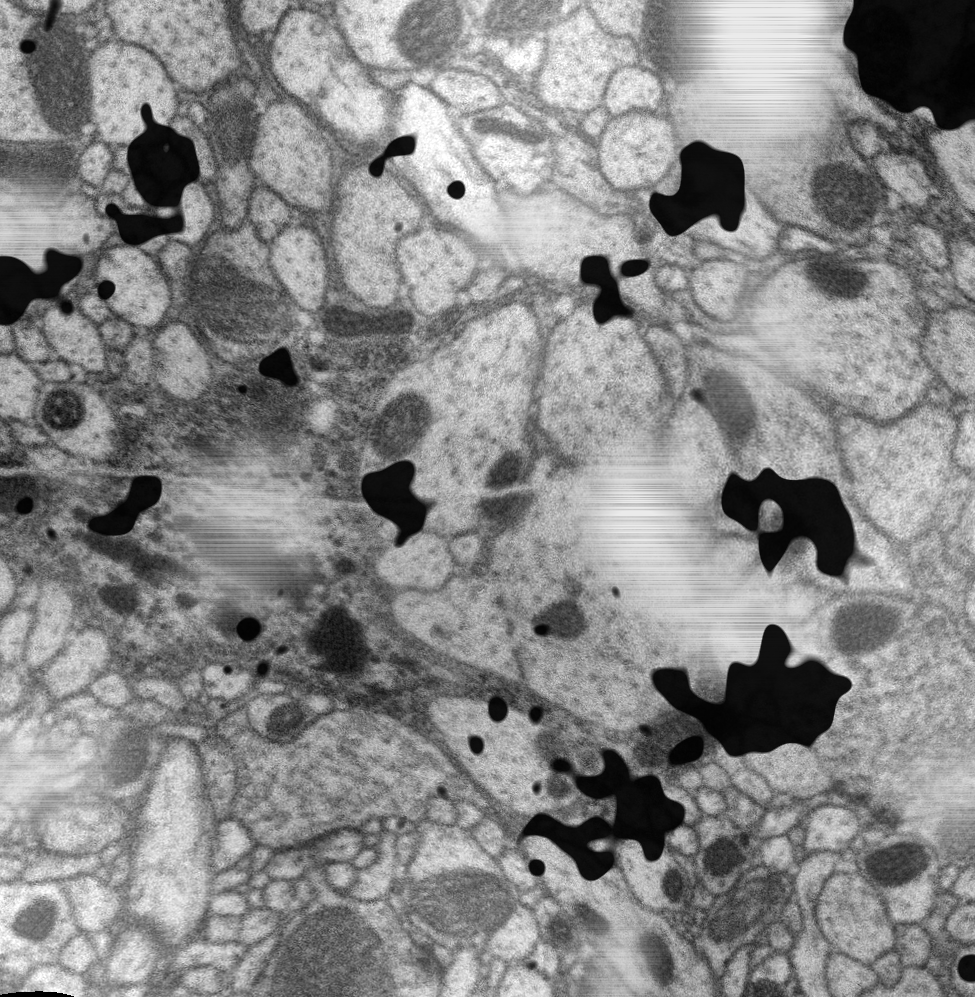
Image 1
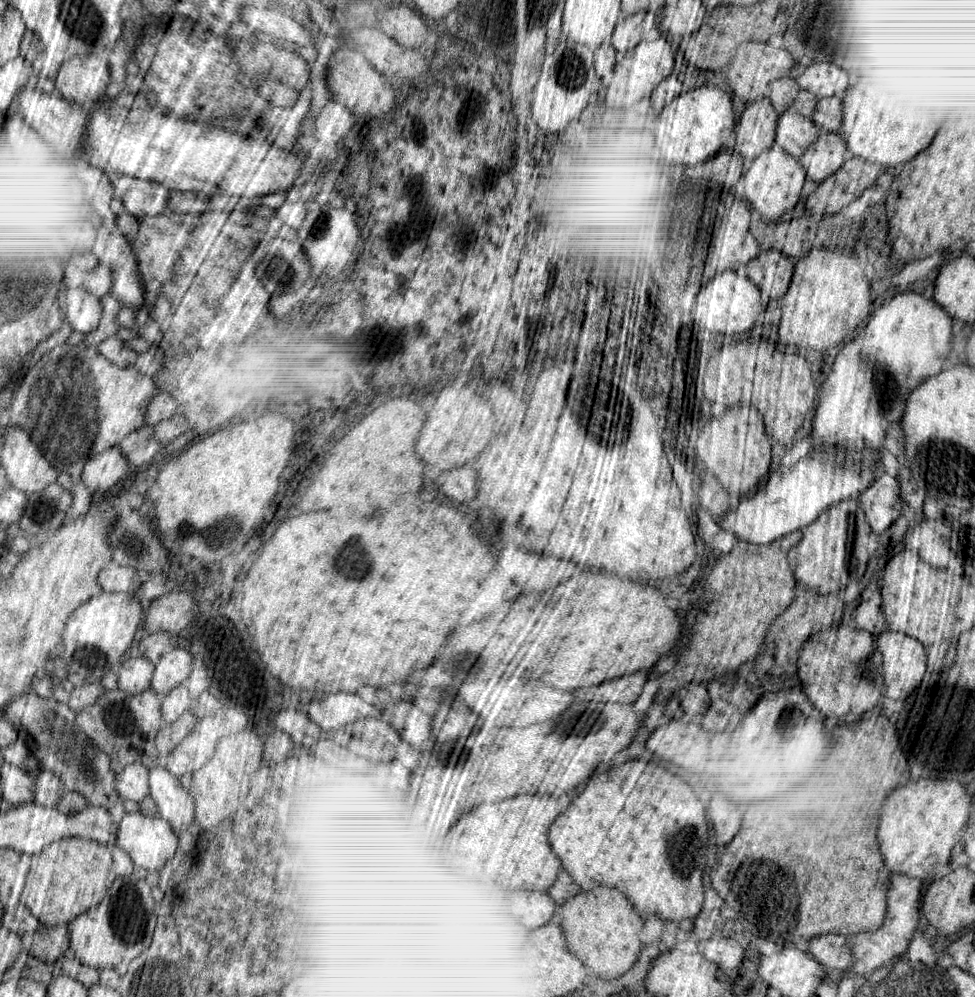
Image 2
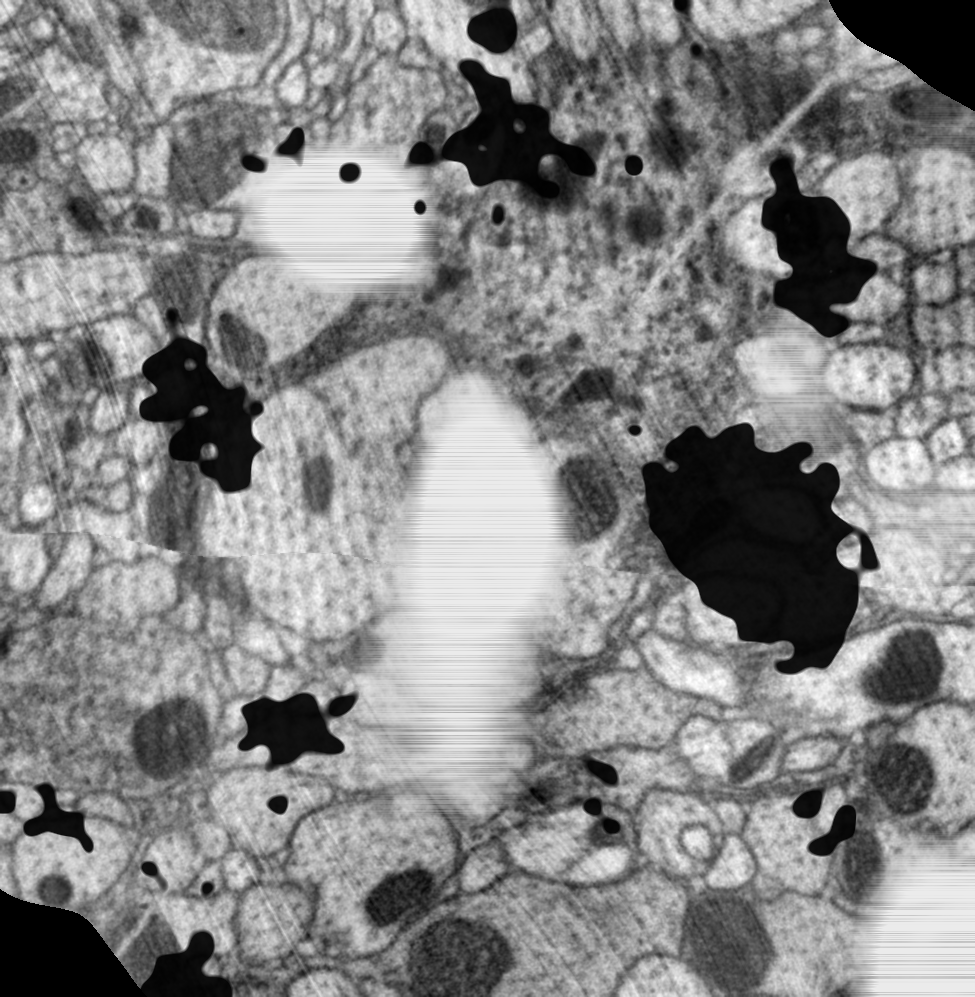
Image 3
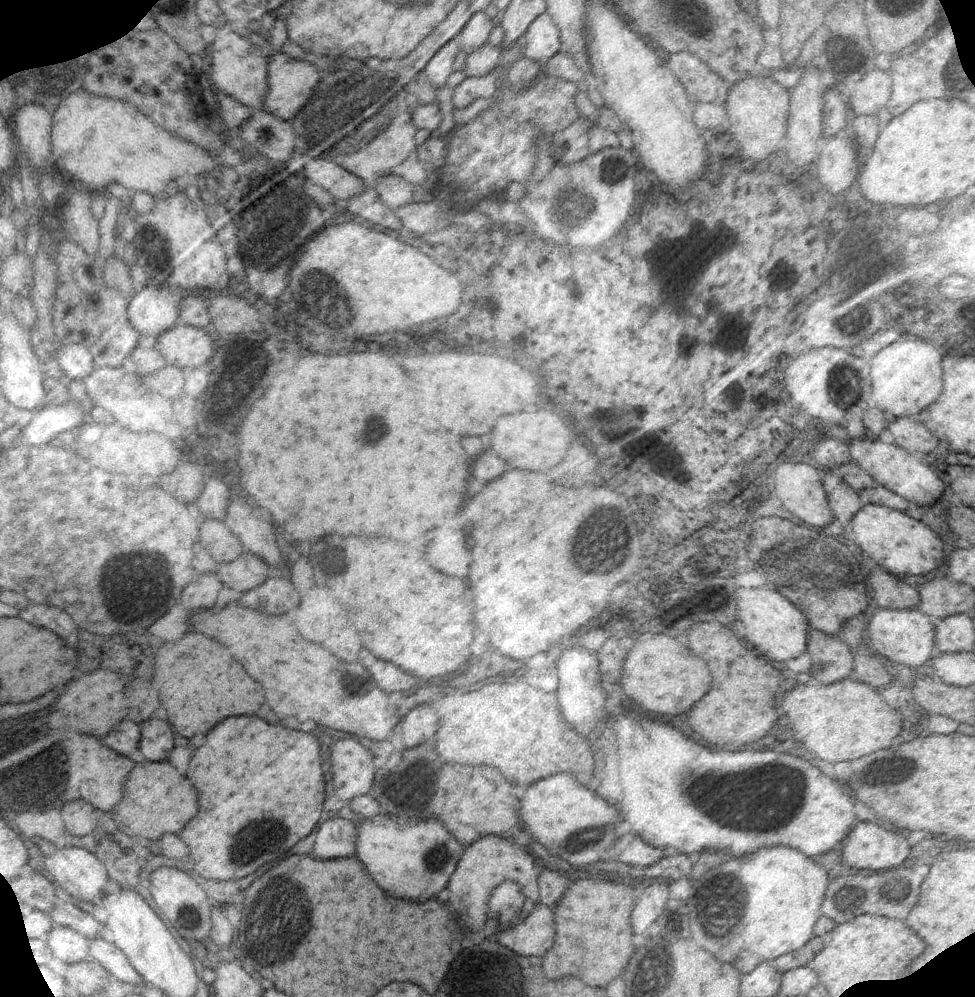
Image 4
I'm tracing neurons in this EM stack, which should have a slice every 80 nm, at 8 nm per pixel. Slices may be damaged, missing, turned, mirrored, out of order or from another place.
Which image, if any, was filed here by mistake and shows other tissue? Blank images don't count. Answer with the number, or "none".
none

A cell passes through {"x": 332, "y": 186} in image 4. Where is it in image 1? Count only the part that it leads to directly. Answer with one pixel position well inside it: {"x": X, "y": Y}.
{"x": 517, "y": 869}

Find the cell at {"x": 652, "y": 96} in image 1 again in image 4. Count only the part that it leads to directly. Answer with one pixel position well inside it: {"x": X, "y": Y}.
{"x": 534, "y": 938}

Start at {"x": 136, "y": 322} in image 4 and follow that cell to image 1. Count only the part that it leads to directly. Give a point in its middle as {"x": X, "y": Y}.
{"x": 683, "y": 839}

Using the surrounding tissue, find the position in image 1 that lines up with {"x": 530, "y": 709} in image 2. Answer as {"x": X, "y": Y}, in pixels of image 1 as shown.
{"x": 712, "y": 436}

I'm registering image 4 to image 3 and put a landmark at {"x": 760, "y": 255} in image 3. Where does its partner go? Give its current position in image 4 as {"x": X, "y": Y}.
{"x": 813, "y": 392}

